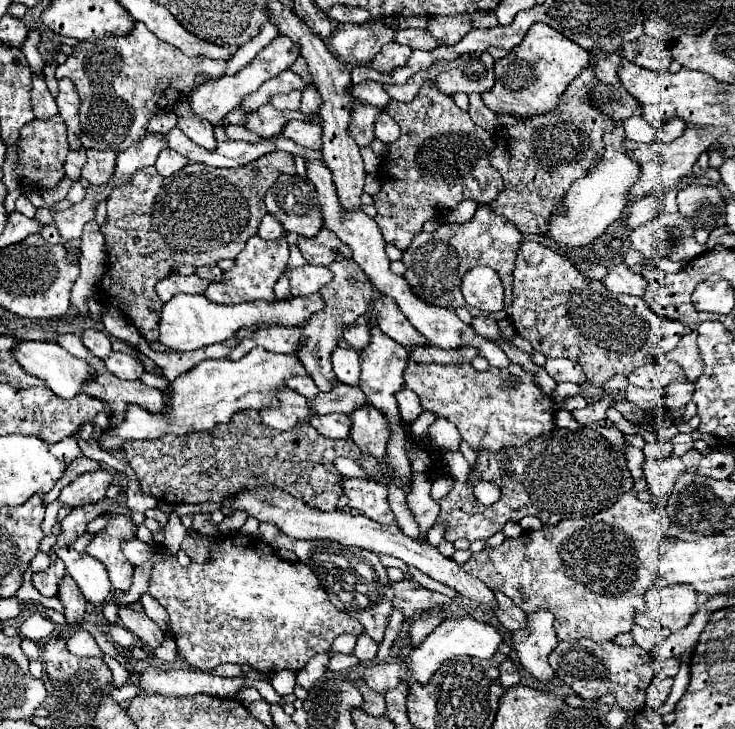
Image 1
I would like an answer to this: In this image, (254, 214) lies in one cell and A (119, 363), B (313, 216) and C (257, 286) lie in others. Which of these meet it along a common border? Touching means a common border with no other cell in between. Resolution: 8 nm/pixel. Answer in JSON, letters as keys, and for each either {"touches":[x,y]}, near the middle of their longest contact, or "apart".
{"A":"apart","B":{"touches":[269,187]},"C":{"touches":[244,245]}}

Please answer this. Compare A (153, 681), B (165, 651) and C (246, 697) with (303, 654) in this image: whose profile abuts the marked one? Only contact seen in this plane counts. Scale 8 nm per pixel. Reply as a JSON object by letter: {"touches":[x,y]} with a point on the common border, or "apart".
{"A":{"touches":[204,670]},"B":{"touches":[175,643]},"C":"apart"}

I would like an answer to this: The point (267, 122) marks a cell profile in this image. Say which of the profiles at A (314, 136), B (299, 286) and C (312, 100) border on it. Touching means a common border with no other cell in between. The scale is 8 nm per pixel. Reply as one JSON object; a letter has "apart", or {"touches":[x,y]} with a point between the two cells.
{"A":{"touches":[297,119]},"B":"apart","C":{"touches":[307,115]}}

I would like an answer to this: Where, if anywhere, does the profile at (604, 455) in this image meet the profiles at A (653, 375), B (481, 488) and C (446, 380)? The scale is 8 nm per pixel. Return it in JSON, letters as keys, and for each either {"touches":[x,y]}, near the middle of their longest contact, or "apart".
{"A":"apart","B":{"touches":[494,485]},"C":{"touches":[516,446]}}

